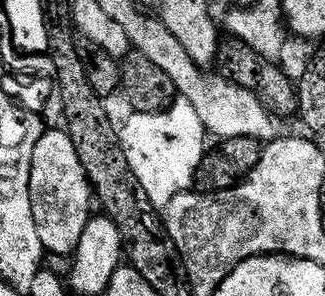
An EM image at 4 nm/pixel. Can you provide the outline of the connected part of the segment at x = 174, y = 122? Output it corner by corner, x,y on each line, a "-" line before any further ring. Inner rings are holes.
174,102
163,111
137,111
132,114
127,116
125,124
121,123
119,127
123,153
131,165
131,171
138,178
140,194
149,198
150,208
160,209
159,207
167,206
180,191
187,190
192,185
193,178
198,178
199,168
207,154
207,132
199,113
195,113
195,109
187,102

